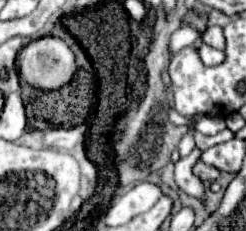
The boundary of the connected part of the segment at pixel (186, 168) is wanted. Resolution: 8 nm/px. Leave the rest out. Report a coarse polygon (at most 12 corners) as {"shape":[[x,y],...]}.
{"shape":[[195,148],[175,164],[175,182],[181,192],[205,200],[205,186],[193,174]]}

